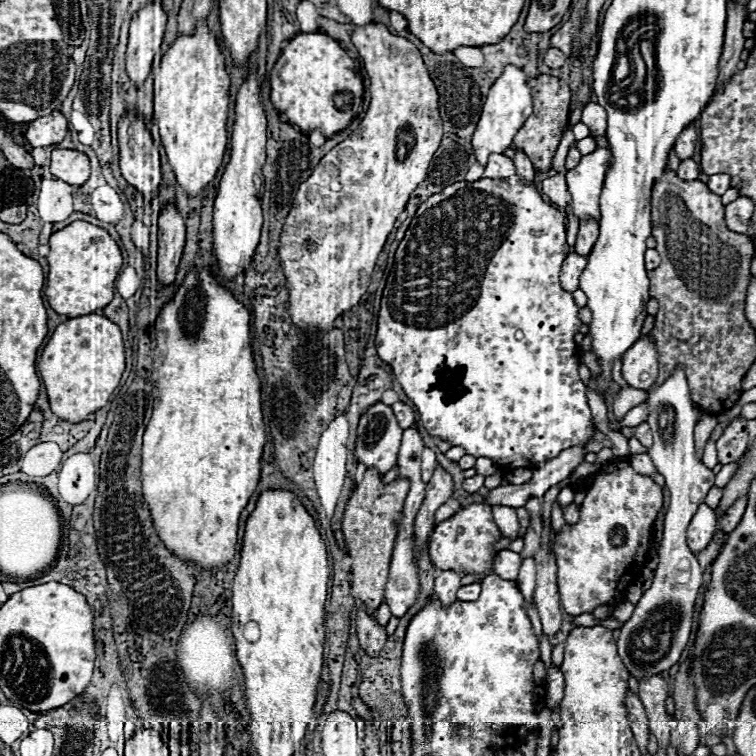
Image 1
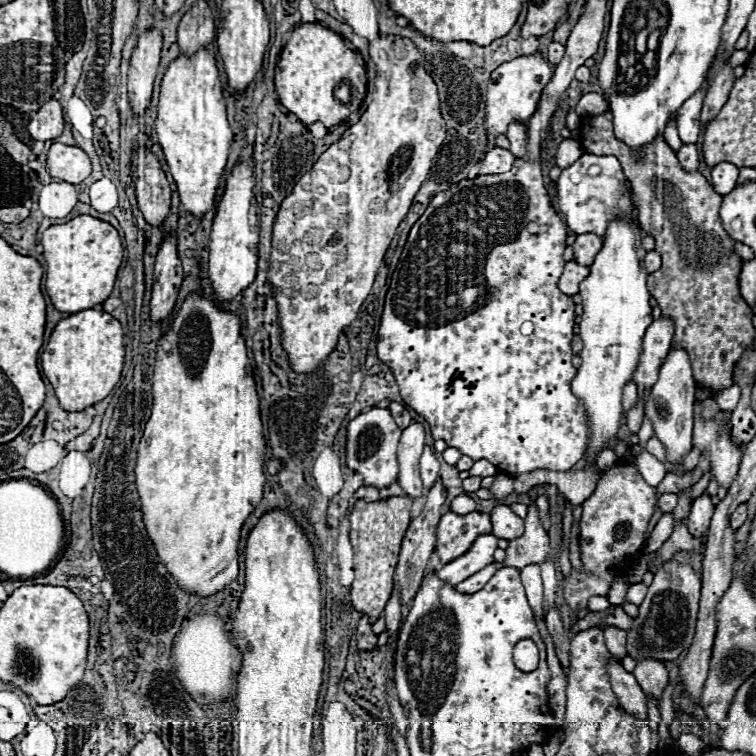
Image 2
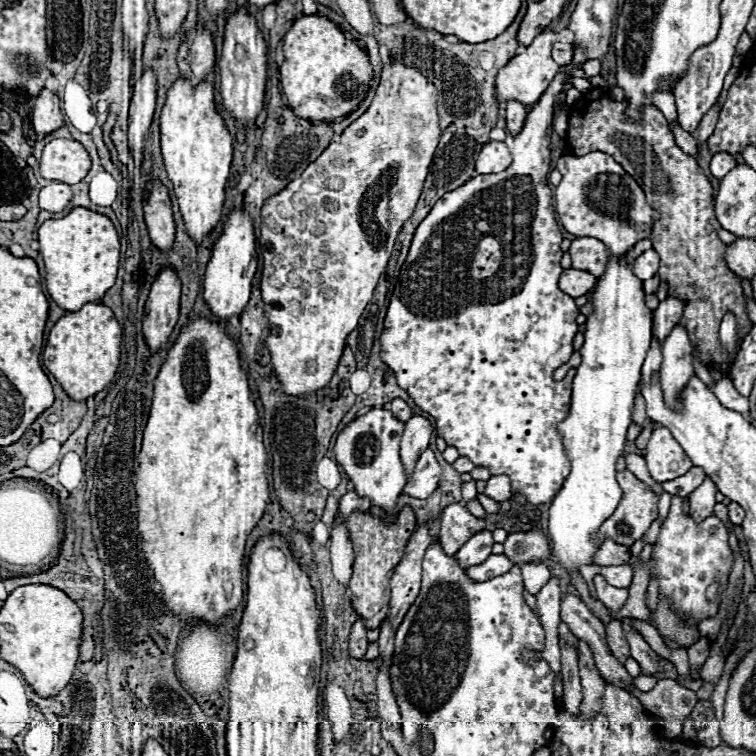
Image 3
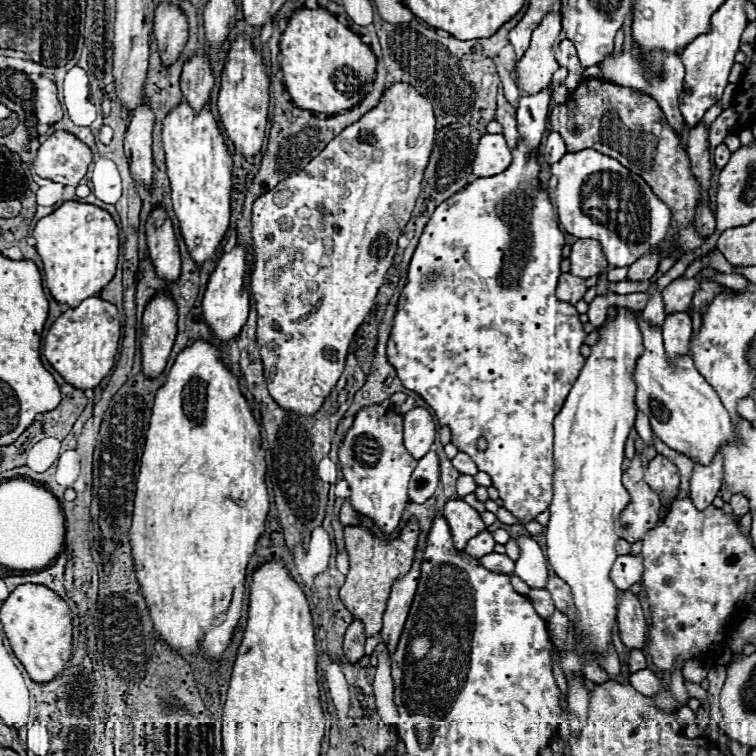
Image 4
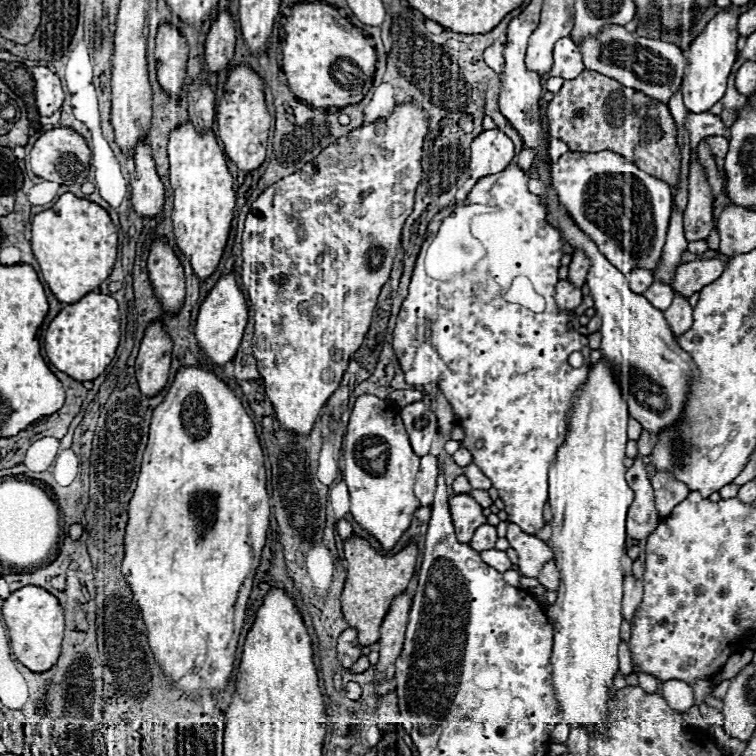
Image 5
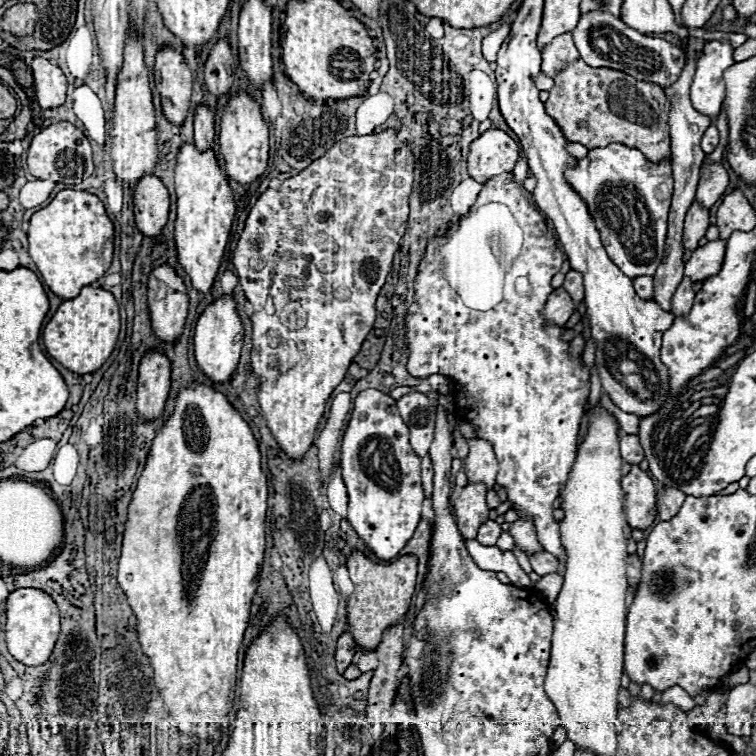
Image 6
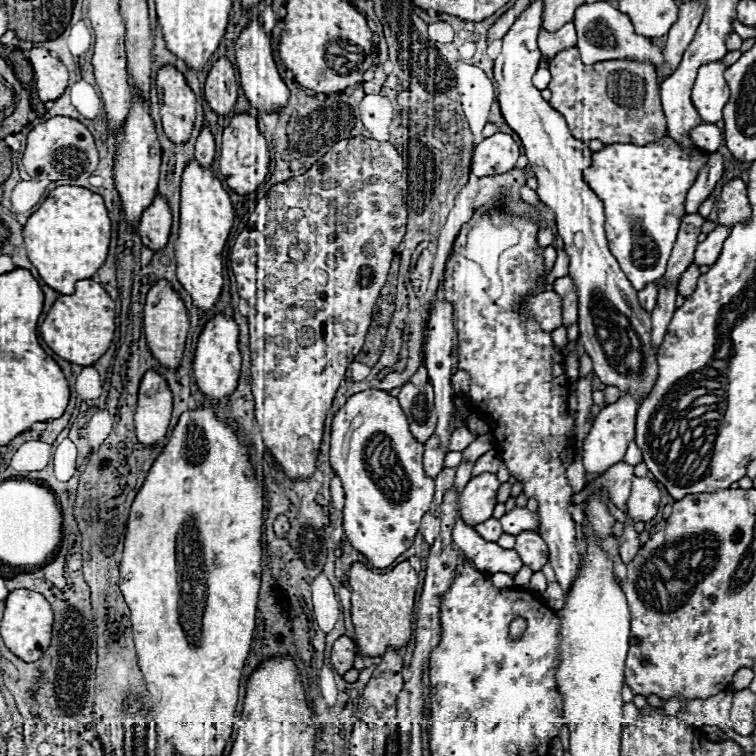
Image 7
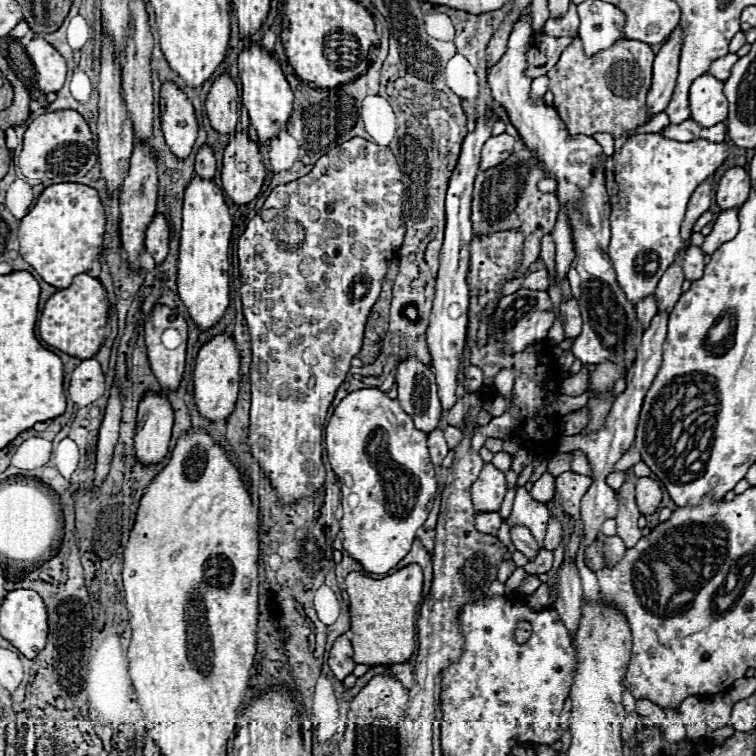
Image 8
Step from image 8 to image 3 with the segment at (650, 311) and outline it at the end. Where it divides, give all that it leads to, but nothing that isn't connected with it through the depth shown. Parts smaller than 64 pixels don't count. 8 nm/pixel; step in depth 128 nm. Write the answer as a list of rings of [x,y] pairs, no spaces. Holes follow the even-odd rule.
[[[646,250],[644,254],[640,254],[640,256],[636,258],[634,274],[636,274],[640,280],[648,280],[648,278],[652,278],[652,276],[656,274],[658,262],[660,262],[658,254],[656,254],[654,250]]]

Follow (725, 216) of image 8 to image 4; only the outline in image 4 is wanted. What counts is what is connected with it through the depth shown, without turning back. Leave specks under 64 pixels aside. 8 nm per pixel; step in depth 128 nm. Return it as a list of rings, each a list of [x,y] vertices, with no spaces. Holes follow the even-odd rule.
[[[718,274],[716,280],[732,290],[746,290],[746,286],[748,286],[748,282],[742,274]],[[676,278],[670,286],[662,290],[662,300],[664,300],[664,312],[674,314],[688,310],[690,300],[694,292],[698,290],[698,280],[696,278]]]

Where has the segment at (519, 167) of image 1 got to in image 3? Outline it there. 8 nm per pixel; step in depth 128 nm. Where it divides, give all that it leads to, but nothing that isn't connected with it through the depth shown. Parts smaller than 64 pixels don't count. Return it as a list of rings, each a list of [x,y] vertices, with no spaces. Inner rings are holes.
[[[520,102],[506,104],[506,130],[510,132],[510,140],[514,138],[514,134],[518,134],[518,130],[522,130],[526,114],[528,114],[528,110]]]

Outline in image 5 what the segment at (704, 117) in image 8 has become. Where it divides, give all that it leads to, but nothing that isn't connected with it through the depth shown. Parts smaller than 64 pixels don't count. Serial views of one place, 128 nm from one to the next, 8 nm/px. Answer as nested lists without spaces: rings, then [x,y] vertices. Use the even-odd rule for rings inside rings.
[[[726,8],[718,12],[704,28],[700,36],[696,36],[690,46],[684,50],[686,56],[686,78],[682,84],[682,94],[684,94],[684,104],[688,112],[700,114],[710,110],[726,92],[726,80],[732,70],[732,64],[736,62],[738,48],[736,40],[740,34],[736,32],[738,24],[738,14],[732,8]]]

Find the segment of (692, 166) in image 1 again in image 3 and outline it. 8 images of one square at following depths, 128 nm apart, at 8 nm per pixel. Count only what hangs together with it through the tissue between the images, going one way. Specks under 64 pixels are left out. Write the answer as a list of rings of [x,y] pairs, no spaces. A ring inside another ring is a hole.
[[[676,124],[676,128],[674,128],[674,138],[676,138],[676,144],[680,146],[680,150],[682,150],[684,154],[688,154],[688,156],[696,156],[696,154],[698,154],[698,146],[696,146],[692,134],[684,132],[684,130],[680,128],[680,124]]]

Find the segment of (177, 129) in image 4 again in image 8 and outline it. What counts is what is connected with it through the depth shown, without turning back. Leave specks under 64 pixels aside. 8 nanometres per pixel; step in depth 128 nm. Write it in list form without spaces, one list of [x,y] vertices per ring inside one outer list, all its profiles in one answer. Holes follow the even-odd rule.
[[[192,176],[184,192],[182,232],[177,263],[177,290],[188,314],[200,330],[212,328],[228,308],[228,244],[232,238],[232,216],[224,192],[214,180]]]

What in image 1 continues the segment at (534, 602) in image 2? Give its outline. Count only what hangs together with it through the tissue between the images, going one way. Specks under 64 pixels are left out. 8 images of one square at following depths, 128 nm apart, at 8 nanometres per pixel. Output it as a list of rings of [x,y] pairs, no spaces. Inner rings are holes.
[[[524,558],[522,566],[520,566],[520,576],[518,576],[518,586],[524,594],[526,600],[532,602],[532,594],[534,594],[534,586],[536,586],[536,566],[534,566],[534,558]],[[542,634],[540,638],[539,650],[540,650],[540,659],[545,665],[546,672],[548,672],[548,669],[552,665],[551,660],[552,645],[549,641],[549,636]]]

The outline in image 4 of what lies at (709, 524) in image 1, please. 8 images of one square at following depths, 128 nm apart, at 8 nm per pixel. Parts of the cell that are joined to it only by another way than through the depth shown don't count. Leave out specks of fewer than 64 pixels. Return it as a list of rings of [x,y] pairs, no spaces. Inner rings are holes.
[[[718,454],[712,464],[702,466],[694,464],[694,472],[690,478],[690,498],[698,510],[704,510],[712,504],[722,488],[722,456]]]

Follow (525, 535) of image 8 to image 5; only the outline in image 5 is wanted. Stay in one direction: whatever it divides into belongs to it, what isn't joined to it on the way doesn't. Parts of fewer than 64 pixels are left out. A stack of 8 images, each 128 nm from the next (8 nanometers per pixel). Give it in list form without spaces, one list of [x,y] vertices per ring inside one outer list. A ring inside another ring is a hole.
[[[552,560],[542,568],[538,580],[540,580],[540,584],[542,584],[546,590],[550,590],[550,592],[556,592],[556,590],[558,590],[560,578],[558,578],[558,570],[556,570],[556,566],[554,566]]]

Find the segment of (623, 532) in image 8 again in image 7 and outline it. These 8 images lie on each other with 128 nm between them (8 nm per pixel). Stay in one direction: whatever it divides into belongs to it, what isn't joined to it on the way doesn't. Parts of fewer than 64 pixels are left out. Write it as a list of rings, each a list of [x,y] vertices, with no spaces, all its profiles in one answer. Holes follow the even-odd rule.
[[[628,516],[628,524],[624,526],[624,534],[620,536],[620,560],[624,564],[630,564],[638,554],[640,546],[642,544],[638,540],[638,532],[634,530],[634,520]]]

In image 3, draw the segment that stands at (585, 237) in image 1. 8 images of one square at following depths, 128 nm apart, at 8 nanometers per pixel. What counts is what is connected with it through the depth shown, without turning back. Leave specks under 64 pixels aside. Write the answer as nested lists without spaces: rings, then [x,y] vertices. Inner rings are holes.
[[[576,238],[572,240],[570,254],[572,254],[572,268],[600,276],[604,272],[606,258],[610,252],[596,238]]]

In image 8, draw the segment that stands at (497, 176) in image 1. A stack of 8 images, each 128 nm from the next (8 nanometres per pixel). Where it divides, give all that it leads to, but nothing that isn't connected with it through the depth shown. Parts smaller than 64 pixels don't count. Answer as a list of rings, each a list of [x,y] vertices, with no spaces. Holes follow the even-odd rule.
[[[508,134],[490,136],[490,140],[486,140],[486,144],[482,146],[480,170],[488,170],[490,166],[498,166],[506,158],[510,158],[510,154],[514,152],[514,142],[516,140],[512,136],[508,136]]]

